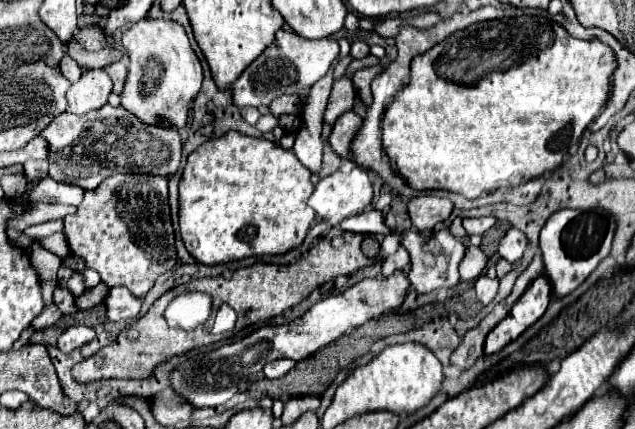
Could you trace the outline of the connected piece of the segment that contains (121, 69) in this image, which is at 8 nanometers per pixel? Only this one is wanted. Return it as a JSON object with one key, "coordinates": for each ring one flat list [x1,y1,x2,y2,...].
{"coordinates":[[124,60,114,62,114,64,106,66,106,72,114,82,114,92,120,94,124,90,124,82,126,82,126,62]]}

